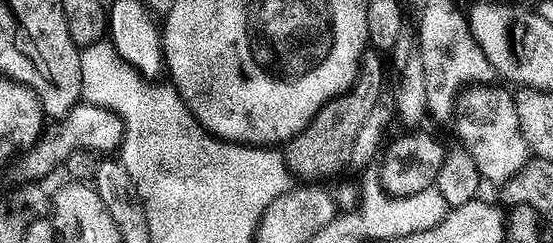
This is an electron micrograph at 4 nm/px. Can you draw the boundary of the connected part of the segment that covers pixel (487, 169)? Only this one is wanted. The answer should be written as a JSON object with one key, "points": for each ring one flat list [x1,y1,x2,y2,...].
{"points":[[465,89,458,98,455,124,459,143,474,158,481,177,487,183,506,184,528,163,530,149,521,132,515,99,510,92]]}

